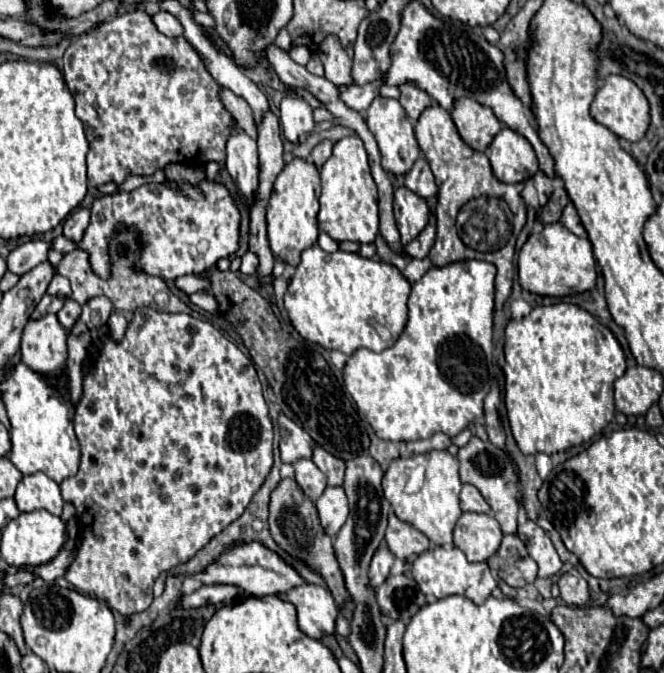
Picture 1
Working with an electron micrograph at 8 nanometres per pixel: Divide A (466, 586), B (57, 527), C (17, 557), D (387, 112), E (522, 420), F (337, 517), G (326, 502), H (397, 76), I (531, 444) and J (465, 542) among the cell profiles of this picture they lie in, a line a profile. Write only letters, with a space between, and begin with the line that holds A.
A
B C
D
E I
F G
H
J

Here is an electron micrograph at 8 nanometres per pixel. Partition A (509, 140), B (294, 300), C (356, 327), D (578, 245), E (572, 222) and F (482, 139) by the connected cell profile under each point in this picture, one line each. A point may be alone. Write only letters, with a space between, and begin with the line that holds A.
A
B C
D
E
F

